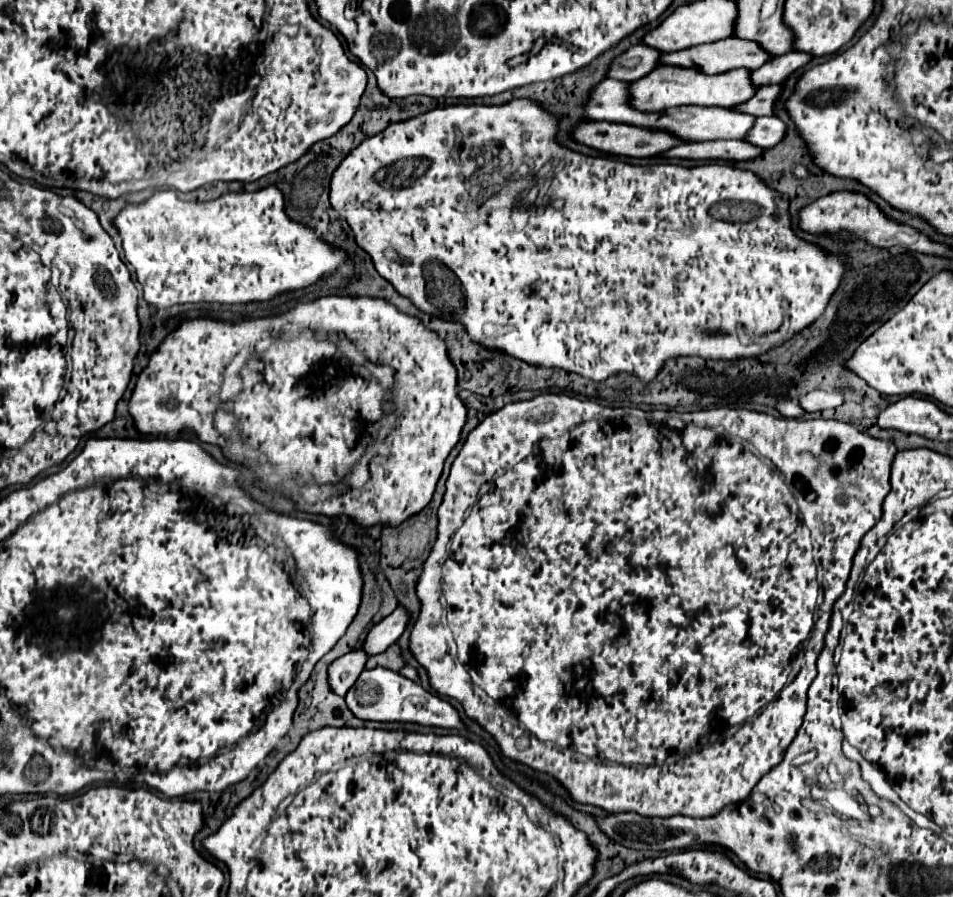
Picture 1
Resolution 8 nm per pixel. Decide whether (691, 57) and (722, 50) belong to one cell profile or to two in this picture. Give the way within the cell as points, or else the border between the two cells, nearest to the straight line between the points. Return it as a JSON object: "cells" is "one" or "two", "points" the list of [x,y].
{"cells":"one","points":[[706,55]]}

